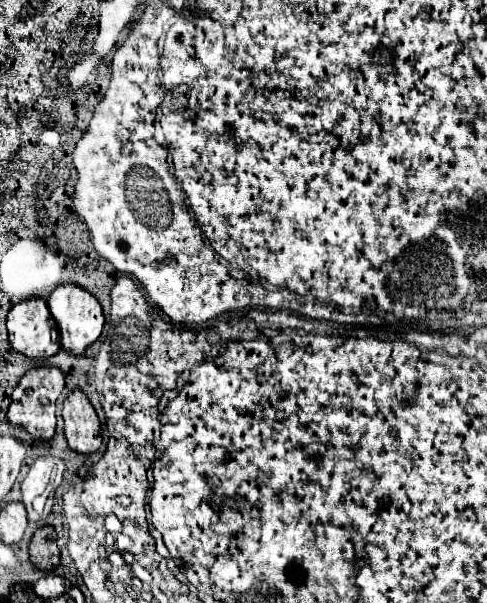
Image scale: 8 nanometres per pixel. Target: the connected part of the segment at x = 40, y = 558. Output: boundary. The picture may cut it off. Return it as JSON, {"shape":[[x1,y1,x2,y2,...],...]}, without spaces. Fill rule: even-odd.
{"shape":[[44,525,34,531,28,549,30,549,32,565,42,571,54,569,60,561,60,549,56,545,56,531,50,525]]}

